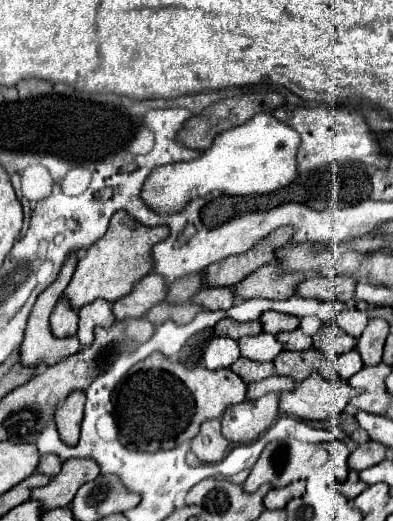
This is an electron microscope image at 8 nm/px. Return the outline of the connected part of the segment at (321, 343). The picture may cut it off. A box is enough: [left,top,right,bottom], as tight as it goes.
[313,322,357,380]

